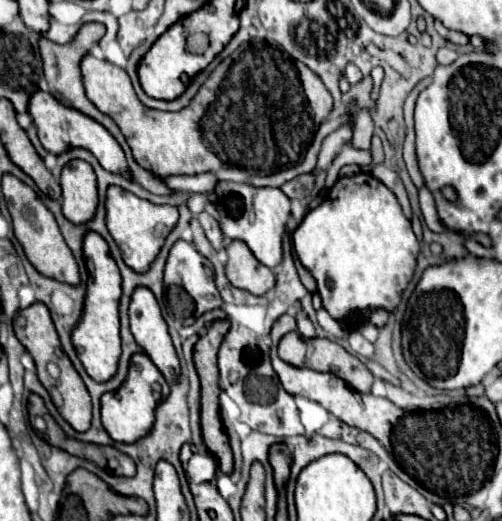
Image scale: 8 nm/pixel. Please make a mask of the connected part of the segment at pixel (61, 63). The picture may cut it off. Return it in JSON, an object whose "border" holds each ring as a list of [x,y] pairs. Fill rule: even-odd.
{"border":[[[84,24],[80,28],[80,34],[76,34],[76,38],[66,44],[66,46],[60,46],[60,44],[54,44],[50,40],[46,40],[44,36],[40,38],[40,54],[42,54],[42,60],[44,60],[44,76],[50,84],[50,90],[52,90],[52,96],[56,96],[56,100],[60,100],[64,106],[68,108],[74,108],[90,118],[94,118],[96,122],[100,122],[108,132],[116,132],[116,124],[112,122],[110,116],[102,114],[88,98],[86,98],[86,92],[84,92],[84,82],[82,82],[82,72],[80,72],[80,62],[82,58],[90,52],[90,48],[94,44],[100,42],[100,38],[106,34],[106,26],[104,24]]]}

